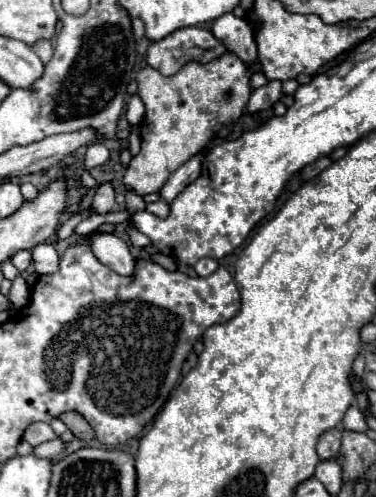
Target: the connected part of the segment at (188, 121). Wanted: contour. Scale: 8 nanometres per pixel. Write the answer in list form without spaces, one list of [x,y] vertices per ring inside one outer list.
[[[227,51],[209,63],[185,63],[175,75],[165,77],[153,67],[137,71],[137,95],[145,103],[145,119],[141,123],[141,151],[131,159],[125,173],[125,187],[137,195],[157,193],[169,175],[197,155],[213,137],[233,125],[251,95],[249,75],[259,71],[259,63],[247,67],[235,53]]]

